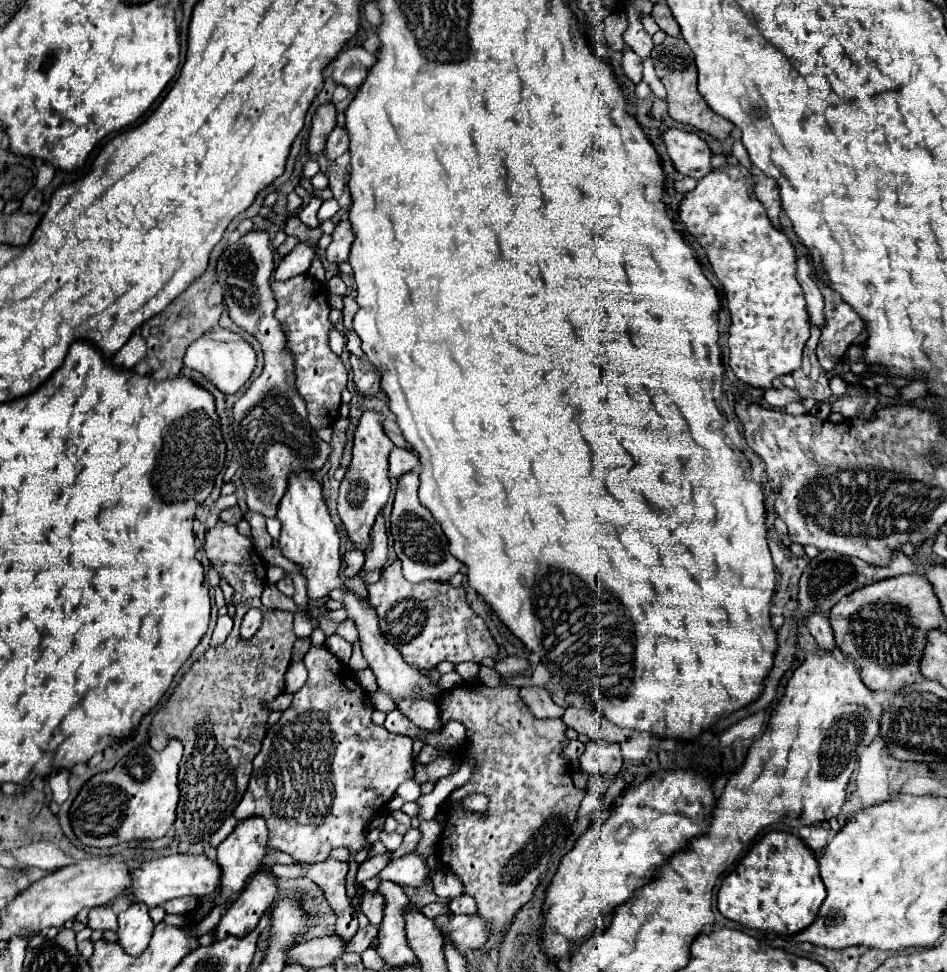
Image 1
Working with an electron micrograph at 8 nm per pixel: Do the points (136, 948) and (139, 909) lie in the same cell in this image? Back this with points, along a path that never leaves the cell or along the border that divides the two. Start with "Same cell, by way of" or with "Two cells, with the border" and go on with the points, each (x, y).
Same cell, by way of (143, 927)

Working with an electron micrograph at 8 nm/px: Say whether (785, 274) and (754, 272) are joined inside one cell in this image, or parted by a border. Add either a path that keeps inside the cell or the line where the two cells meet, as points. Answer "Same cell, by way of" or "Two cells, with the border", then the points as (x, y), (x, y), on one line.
Same cell, by way of (787, 271)

